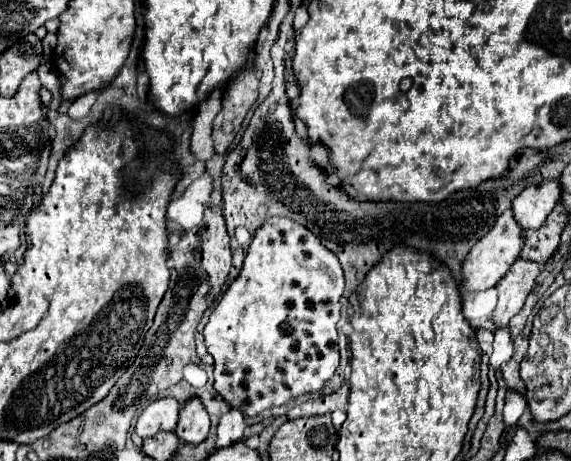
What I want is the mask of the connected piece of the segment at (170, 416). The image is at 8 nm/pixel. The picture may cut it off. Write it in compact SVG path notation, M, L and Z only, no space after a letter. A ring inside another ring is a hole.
M160 398L152 402L148 408L142 410L136 422L136 434L140 438L148 438L154 436L156 432L174 430L178 422L178 410L180 402L176 398Z

